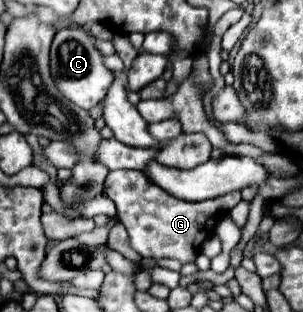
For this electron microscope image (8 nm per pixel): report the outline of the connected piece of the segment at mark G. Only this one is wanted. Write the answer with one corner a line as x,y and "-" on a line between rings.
112,170
112,172
108,172
104,186
106,186
104,194
108,194
110,200
116,204
118,218
126,226
128,236
130,236
130,244
132,244
134,250
144,258
176,258
182,264
194,262
202,242
210,236
212,228
216,228
218,220
242,200
240,192
230,192
226,196
218,196
218,198
212,198
212,200
184,202
184,200
178,200
178,198
170,196
162,188
158,188
144,172
136,172
136,170

